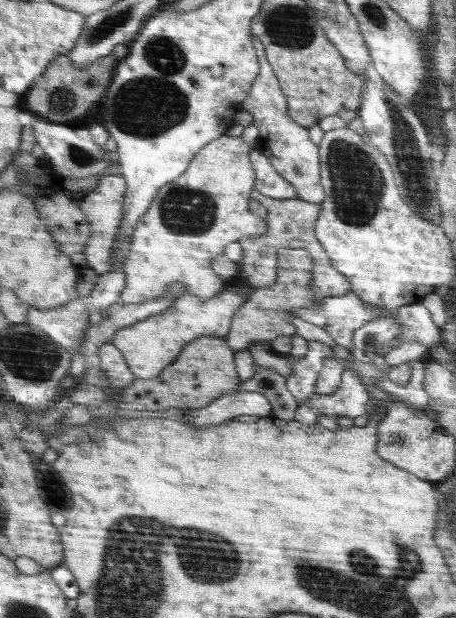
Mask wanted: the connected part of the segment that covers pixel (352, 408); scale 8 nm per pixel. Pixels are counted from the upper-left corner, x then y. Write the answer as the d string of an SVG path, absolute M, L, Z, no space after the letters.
M353 368L344 370L341 376L341 385L332 394L316 394L313 395L302 405L298 405L295 414L295 421L302 424L309 424L314 426L318 423L319 416L329 416L333 419L342 418L358 418L362 414L369 413L373 400L368 393L368 390L361 382L358 373Z

